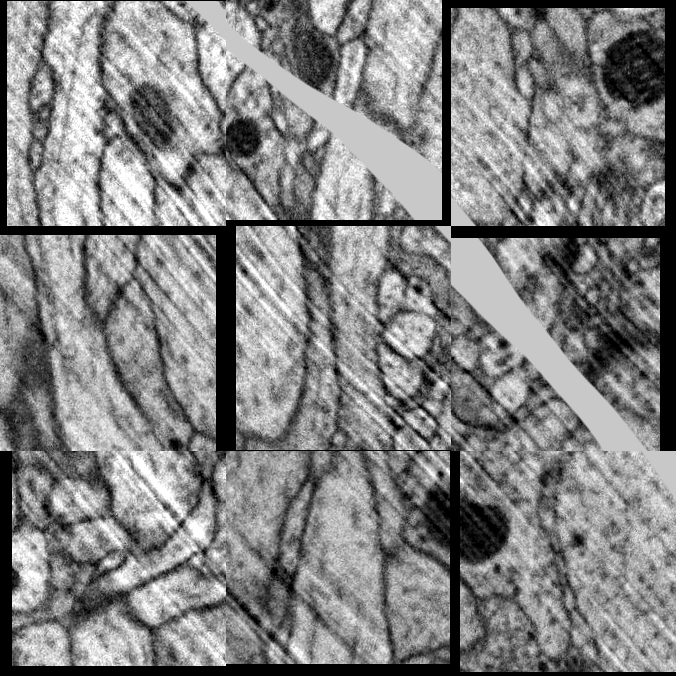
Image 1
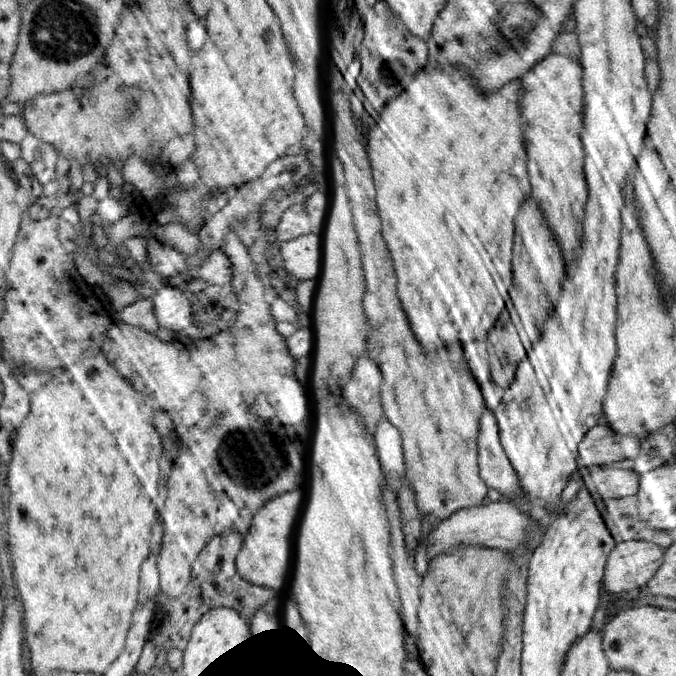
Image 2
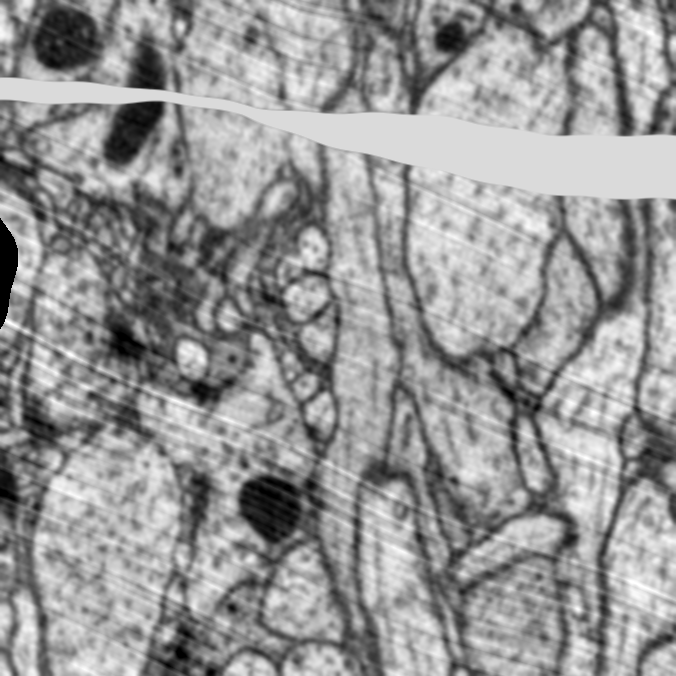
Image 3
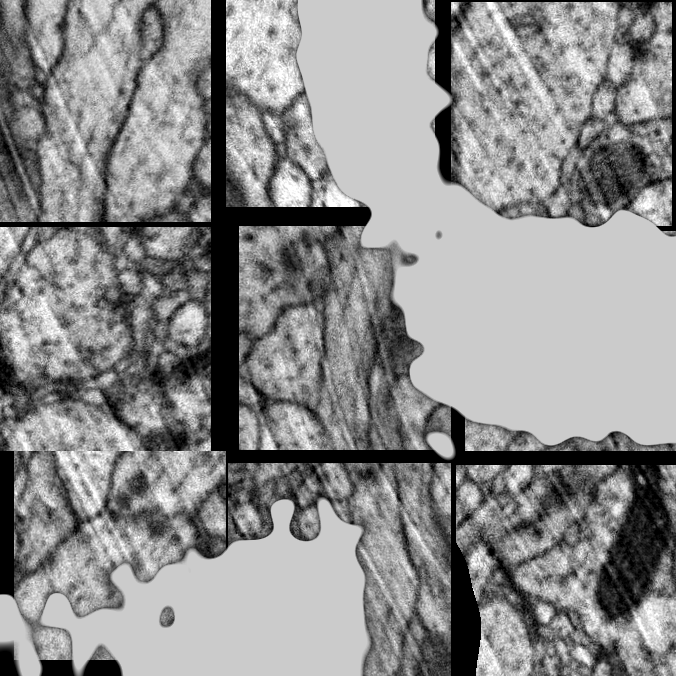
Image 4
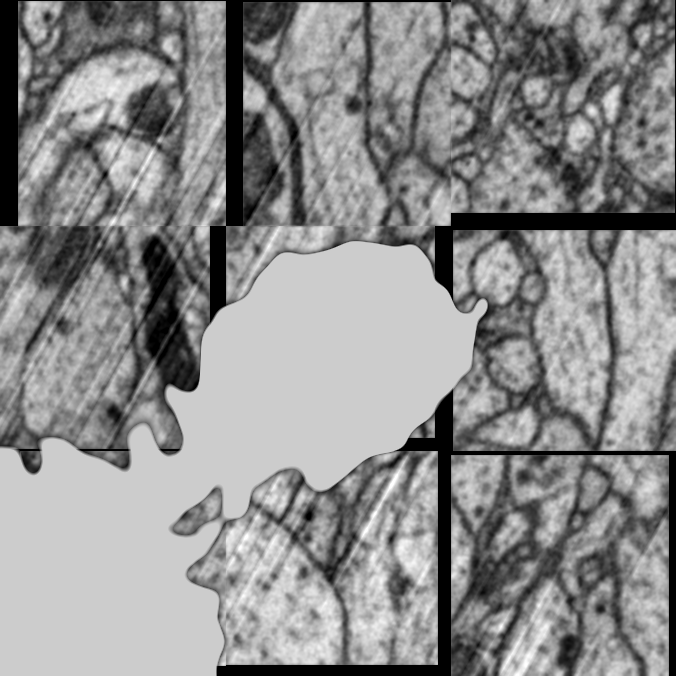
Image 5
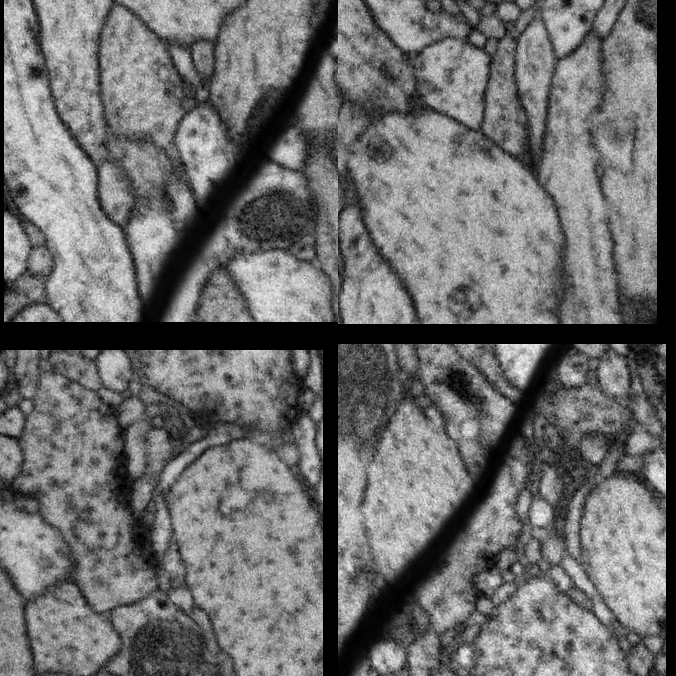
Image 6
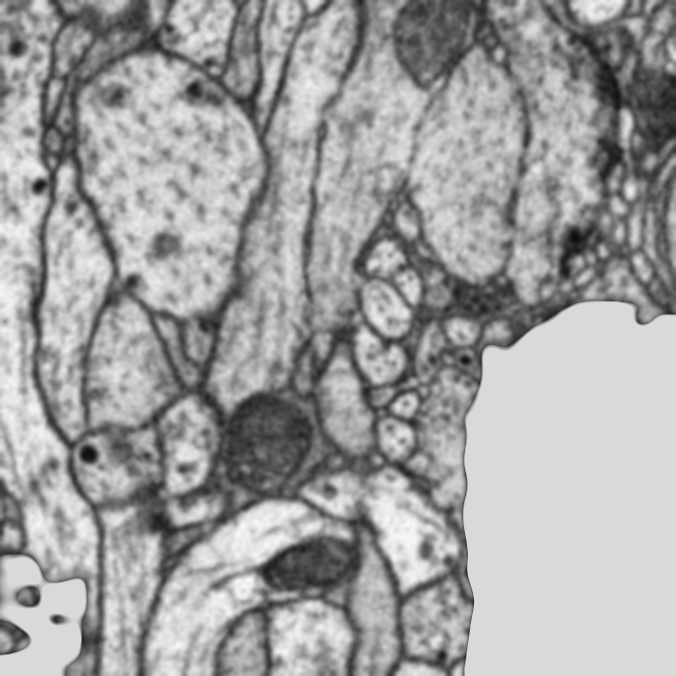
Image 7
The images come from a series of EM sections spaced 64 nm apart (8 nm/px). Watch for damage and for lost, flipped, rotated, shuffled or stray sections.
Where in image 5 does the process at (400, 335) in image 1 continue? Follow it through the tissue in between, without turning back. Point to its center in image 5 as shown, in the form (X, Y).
(462, 71)

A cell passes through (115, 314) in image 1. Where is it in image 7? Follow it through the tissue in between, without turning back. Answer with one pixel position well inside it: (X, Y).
(130, 376)

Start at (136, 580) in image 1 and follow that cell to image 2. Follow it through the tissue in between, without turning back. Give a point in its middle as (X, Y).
(495, 470)

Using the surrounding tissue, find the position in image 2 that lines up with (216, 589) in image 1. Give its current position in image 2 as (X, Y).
(475, 525)

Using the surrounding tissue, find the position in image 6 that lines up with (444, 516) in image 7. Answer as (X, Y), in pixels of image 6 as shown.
(60, 529)

